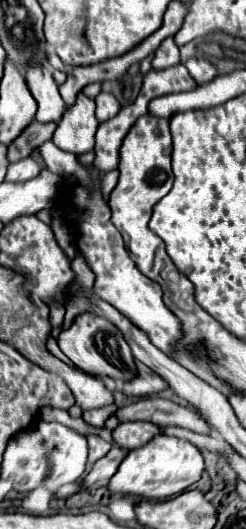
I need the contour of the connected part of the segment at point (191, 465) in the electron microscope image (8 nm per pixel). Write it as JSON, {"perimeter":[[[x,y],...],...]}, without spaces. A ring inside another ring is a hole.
{"perimeter":[[[157,435],[143,447],[131,451],[121,461],[117,473],[109,481],[109,489],[121,495],[135,495],[139,499],[163,501],[183,493],[189,485],[199,481],[201,473],[203,473],[203,455],[193,443],[185,439],[181,441],[179,437]]]}

